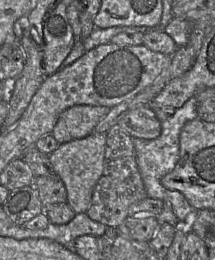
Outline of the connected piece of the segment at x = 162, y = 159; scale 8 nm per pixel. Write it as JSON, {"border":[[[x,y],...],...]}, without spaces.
{"border":[[[196,97],[188,99],[183,106],[175,109],[173,115],[161,121],[160,135],[155,139],[132,138],[135,148],[136,162],[146,189],[147,197],[162,200],[164,203],[162,212],[156,216],[158,222],[176,225],[179,221],[173,213],[167,199],[167,189],[161,183],[162,177],[171,172],[179,159],[180,132],[184,124],[198,117],[196,109]]]}

